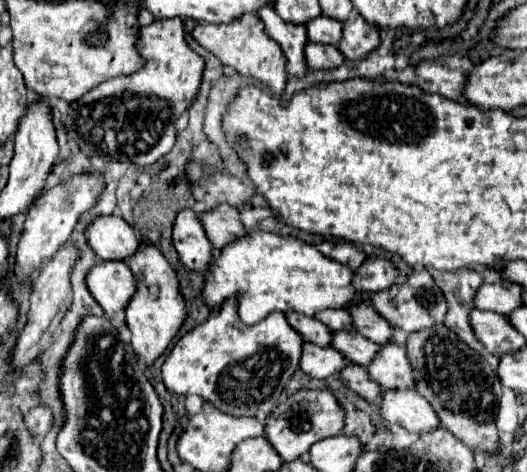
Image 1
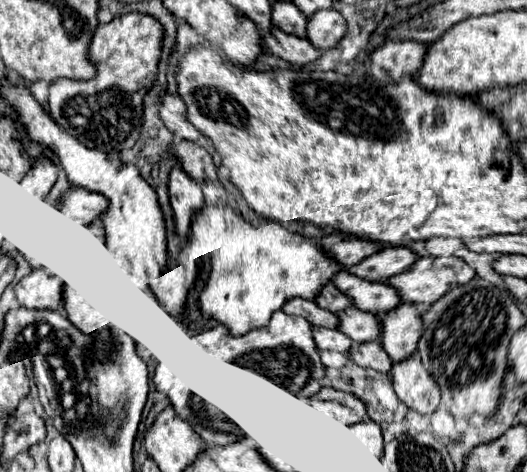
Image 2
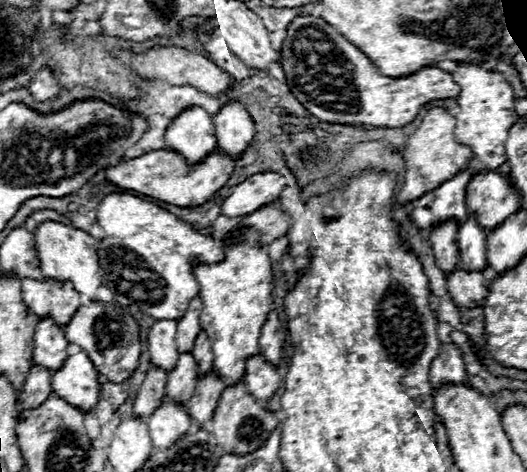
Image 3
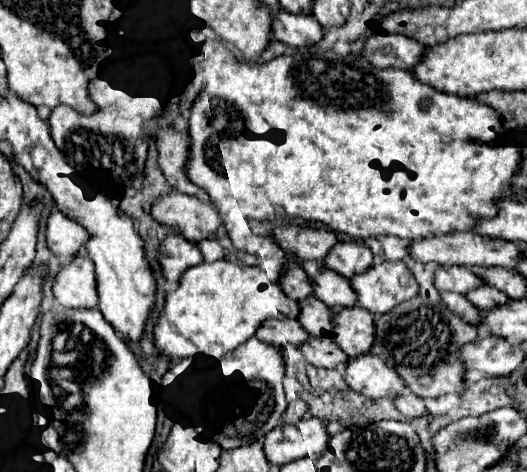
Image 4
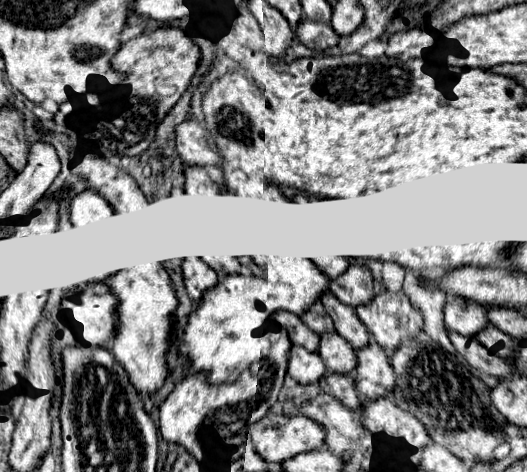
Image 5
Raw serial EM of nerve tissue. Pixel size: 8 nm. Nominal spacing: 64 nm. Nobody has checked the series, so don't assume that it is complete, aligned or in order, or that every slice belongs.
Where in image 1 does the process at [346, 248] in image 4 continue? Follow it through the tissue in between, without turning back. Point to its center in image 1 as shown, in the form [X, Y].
[376, 275]

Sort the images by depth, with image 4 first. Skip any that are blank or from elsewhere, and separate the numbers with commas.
4, 2, 5, 1, 3

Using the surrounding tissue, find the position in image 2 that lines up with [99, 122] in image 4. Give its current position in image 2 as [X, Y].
[89, 89]

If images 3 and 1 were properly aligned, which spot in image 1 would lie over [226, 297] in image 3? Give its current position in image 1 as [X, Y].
[296, 286]

